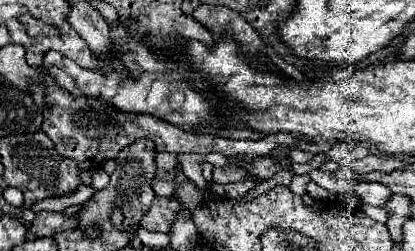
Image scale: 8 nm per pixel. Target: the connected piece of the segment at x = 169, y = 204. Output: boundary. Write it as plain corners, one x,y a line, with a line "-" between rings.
157,196
149,212
141,218
141,228
155,232
169,232
175,212
179,210
179,200
175,196

